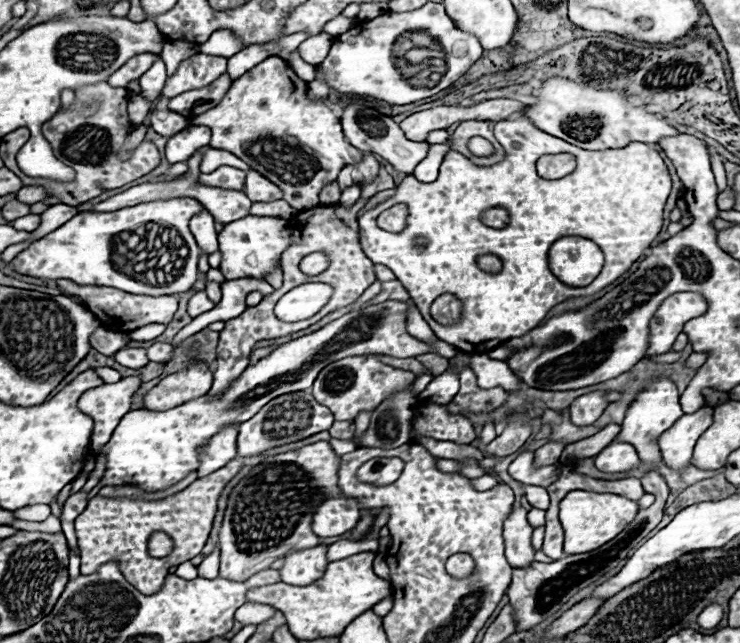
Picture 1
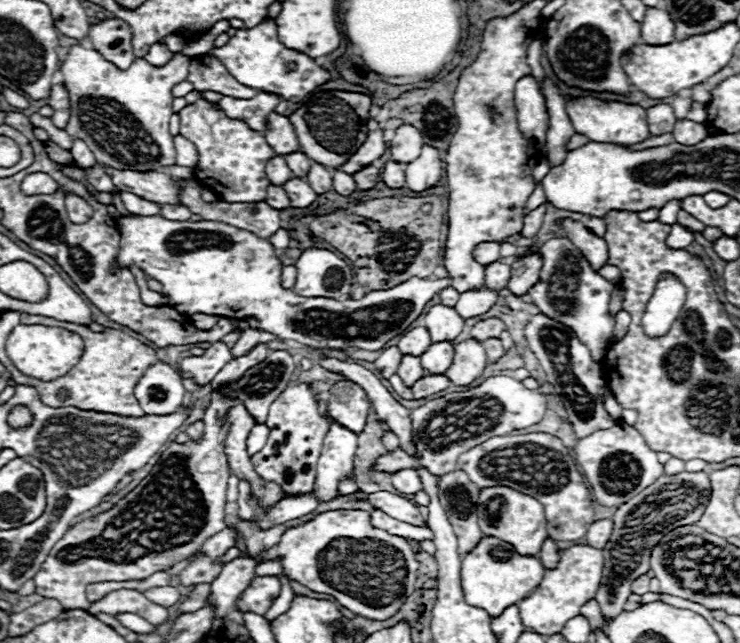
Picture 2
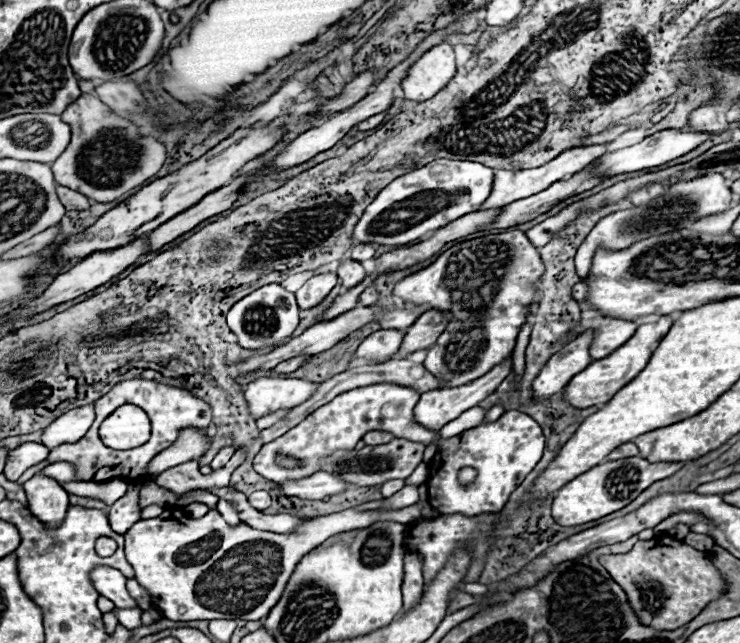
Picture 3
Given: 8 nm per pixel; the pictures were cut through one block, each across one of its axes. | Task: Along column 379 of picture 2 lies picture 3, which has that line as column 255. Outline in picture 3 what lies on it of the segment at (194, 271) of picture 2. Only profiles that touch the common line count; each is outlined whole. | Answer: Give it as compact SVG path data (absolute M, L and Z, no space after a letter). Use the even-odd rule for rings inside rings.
M266 284L252 294L238 300L230 312L228 312L228 326L238 336L238 342L242 348L248 350L260 350L268 346L278 346L282 340L290 338L296 330L300 318L298 318L298 304L292 292L282 288L280 284Z

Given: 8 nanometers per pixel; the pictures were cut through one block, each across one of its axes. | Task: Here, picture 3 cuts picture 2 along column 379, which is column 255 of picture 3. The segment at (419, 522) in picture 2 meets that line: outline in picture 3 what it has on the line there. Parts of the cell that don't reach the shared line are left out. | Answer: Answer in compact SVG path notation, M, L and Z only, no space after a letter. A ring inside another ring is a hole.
M258 490L258 492L254 492L254 494L248 496L248 502L250 502L256 510L266 510L266 508L270 506L272 498L270 498L270 492L266 492L266 490Z

